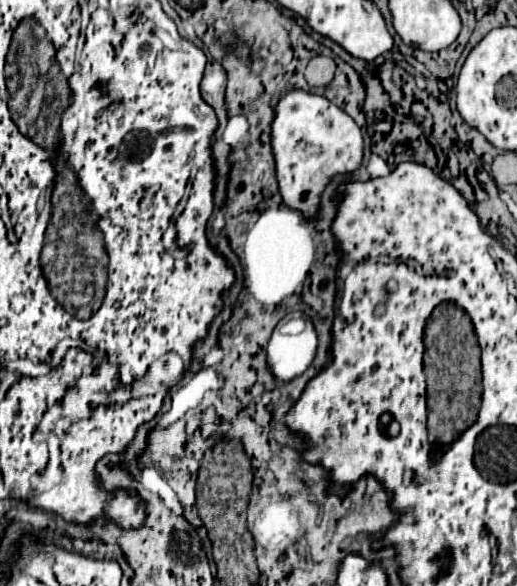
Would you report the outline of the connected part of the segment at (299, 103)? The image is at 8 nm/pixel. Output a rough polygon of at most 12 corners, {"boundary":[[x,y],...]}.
{"boundary":[[291,88],[271,148],[283,202],[313,218],[337,174],[359,168],[359,126]]}

